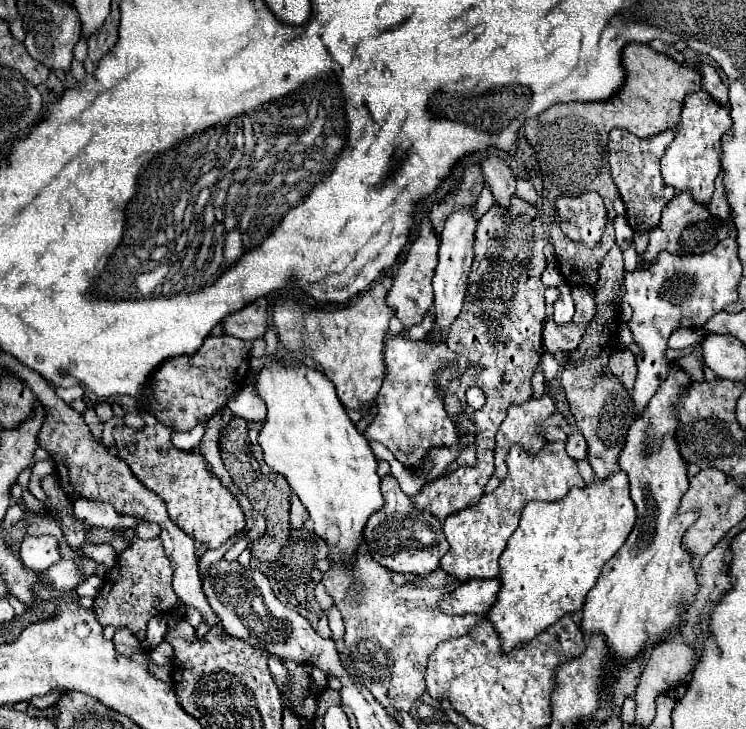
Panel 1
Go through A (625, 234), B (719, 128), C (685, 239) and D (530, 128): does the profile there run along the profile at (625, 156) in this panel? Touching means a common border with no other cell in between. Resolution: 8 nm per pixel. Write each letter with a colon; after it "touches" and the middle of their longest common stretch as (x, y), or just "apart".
A: touches (628, 223)
B: touches (660, 164)
C: touches (661, 213)
D: touches (633, 134)

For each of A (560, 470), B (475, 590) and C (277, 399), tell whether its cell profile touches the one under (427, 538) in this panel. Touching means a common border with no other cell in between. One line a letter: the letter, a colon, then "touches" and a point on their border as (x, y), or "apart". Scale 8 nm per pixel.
A: touches (446, 540)
B: apart
C: touches (374, 511)

